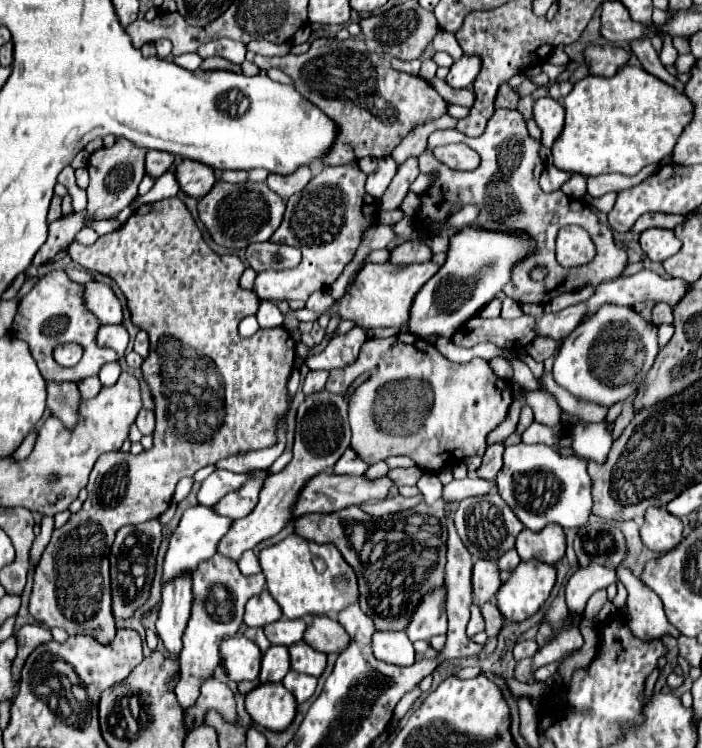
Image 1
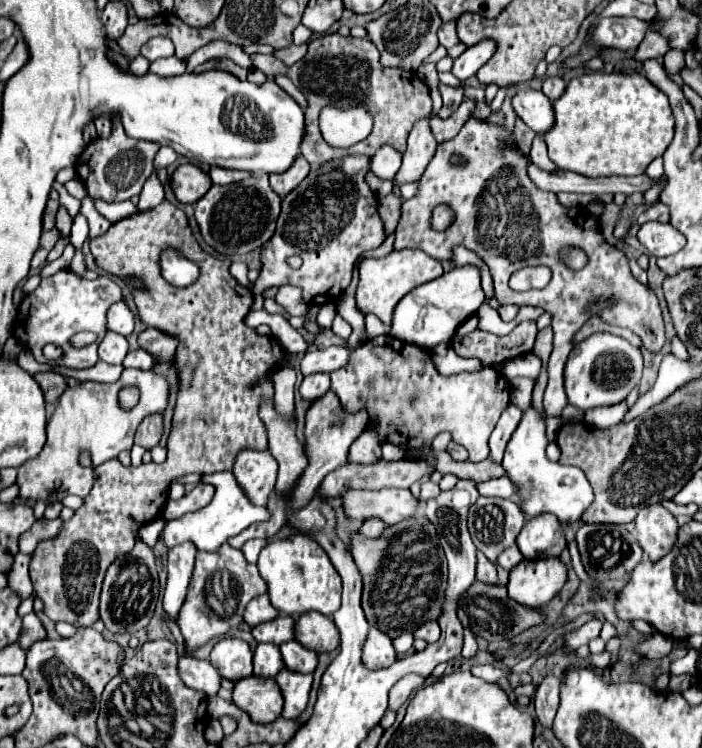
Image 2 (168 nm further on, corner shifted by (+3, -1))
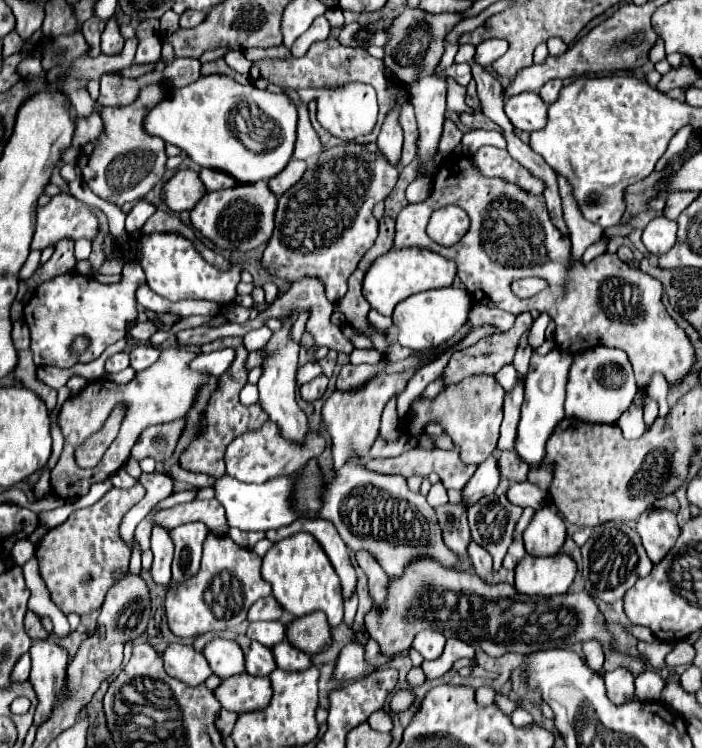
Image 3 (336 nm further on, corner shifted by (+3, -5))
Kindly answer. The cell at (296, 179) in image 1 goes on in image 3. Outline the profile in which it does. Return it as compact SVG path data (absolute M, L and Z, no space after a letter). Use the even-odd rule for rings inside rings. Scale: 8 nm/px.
M292 159L292 161L288 163L288 167L286 167L280 175L276 175L272 181L268 181L268 187L272 189L274 195L280 197L280 195L284 195L284 191L288 191L294 183L300 181L300 177L304 175L304 171L306 171L306 163L300 161L300 159Z

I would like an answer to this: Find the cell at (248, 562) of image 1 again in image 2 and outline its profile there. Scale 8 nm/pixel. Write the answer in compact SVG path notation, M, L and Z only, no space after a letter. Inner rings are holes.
M250 539L250 541L246 541L244 547L242 547L242 553L244 553L246 561L248 563L256 563L258 561L258 553L264 549L264 545L266 545L266 539Z

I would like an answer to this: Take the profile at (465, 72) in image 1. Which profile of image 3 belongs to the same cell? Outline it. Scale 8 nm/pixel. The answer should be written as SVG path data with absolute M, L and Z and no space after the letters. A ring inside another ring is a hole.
M488 39L476 47L474 63L488 69L496 59L500 59L508 51L508 43L504 39Z

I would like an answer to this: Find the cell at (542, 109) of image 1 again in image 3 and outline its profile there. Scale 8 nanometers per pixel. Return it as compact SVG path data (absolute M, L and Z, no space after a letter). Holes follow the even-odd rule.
M518 93L510 97L504 105L504 111L516 129L532 133L546 127L548 105L538 93Z

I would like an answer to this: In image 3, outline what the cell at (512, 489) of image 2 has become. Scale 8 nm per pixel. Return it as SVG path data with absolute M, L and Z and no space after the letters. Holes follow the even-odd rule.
M524 481L524 483L512 483L510 489L506 491L506 497L512 505L520 505L520 507L534 507L540 509L544 507L550 499L548 499L548 491L538 489L536 485Z

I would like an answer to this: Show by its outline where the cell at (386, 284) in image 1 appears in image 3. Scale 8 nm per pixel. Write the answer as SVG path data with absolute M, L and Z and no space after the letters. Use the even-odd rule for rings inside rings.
M392 247L388 253L378 257L366 271L364 281L362 281L362 295L370 303L372 309L380 311L380 315L390 317L394 307L406 297L420 293L420 291L450 287L454 277L456 277L454 263L434 251L426 251L418 247L408 247L408 249Z

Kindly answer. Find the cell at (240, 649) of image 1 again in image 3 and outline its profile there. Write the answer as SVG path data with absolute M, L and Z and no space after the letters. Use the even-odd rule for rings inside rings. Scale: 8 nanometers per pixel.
M214 639L204 647L204 657L208 659L212 671L220 679L228 679L232 675L244 673L244 653L236 641L230 639Z

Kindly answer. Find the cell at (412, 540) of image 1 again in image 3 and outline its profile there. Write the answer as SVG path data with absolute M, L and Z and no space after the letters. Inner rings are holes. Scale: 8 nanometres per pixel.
M426 555L412 559L400 577L390 577L386 589L384 605L372 607L364 617L368 635L378 641L384 655L408 651L414 635L430 627L446 637L456 635L456 639L480 647L492 657L500 657L508 651L528 655L564 643L597 639L602 644L606 672L626 667L636 677L646 670L639 657L627 656L610 647L612 635L605 627L605 618L586 591L554 597L518 595L508 583L486 583L472 573L452 571Z

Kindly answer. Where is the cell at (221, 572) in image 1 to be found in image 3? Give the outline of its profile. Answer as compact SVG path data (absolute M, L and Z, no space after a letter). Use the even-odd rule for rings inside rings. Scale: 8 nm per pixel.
M208 535L204 541L200 571L180 585L170 583L166 593L166 617L170 631L176 637L190 639L222 627L222 621L232 621L232 627L240 625L246 619L252 603L270 595L268 583L260 577L260 565L262 559L258 555L254 555L250 549L238 547L228 535Z

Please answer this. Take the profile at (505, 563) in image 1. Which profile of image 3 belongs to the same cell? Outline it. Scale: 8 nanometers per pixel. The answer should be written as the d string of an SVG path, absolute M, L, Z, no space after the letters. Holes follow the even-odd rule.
M516 539L516 541L512 543L512 547L508 549L506 557L504 557L504 567L506 567L508 571L514 571L516 563L518 563L524 555L526 555L526 551L524 551L524 545L522 545L522 539Z

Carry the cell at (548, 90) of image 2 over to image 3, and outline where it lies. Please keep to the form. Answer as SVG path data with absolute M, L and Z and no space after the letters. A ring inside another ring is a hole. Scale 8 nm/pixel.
M548 81L548 83L540 89L540 97L544 99L546 105L550 105L550 103L560 95L560 89L562 89L562 81Z

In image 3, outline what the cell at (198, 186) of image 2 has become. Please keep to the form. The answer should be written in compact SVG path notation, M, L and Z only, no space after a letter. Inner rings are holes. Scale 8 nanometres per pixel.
M180 169L164 183L162 199L172 211L180 213L190 211L204 197L204 193L206 189L198 173L192 169Z

